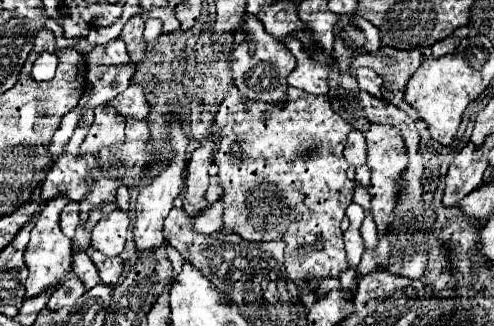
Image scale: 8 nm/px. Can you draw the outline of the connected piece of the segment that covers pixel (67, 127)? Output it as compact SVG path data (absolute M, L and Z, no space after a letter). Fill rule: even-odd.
M78 107L76 111L72 111L72 113L66 113L66 117L64 117L64 119L62 119L62 123L60 123L60 129L54 133L52 145L56 145L56 147L58 147L58 153L62 153L62 151L64 151L66 141L72 137L72 133L74 133L74 129L76 129L78 115L80 115L78 111L80 111L80 107Z

